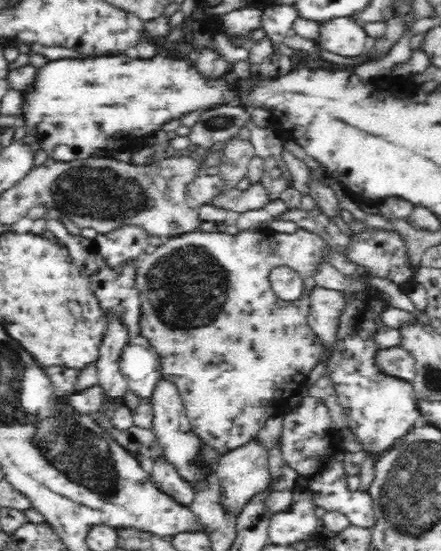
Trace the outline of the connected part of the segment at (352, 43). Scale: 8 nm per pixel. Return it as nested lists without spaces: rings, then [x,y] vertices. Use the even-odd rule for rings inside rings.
[[[343,16],[322,24],[316,43],[340,56],[358,56],[368,49],[371,39],[352,17]]]

